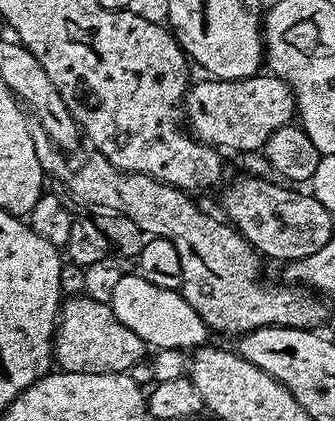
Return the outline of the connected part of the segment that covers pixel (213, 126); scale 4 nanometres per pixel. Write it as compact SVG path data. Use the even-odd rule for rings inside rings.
M256 75L230 81L205 80L207 81L201 81L198 85L197 82L190 84L183 102L183 117L189 132L206 145L214 146L221 151L225 148L238 149L241 153L249 153L252 149L261 151L275 131L294 120L297 101L283 79L272 75Z

